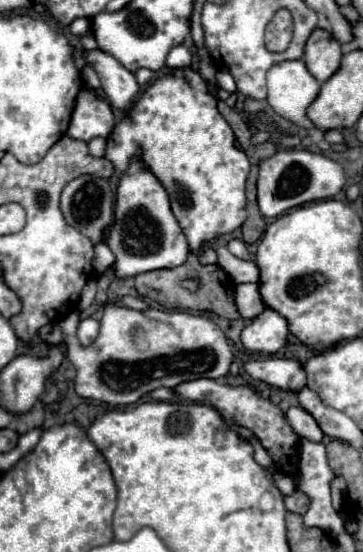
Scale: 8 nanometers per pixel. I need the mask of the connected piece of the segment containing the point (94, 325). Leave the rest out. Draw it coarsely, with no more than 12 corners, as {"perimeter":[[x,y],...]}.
{"perimeter":[[86,318],[78,326],[78,340],[90,346],[96,340],[100,324]]}

